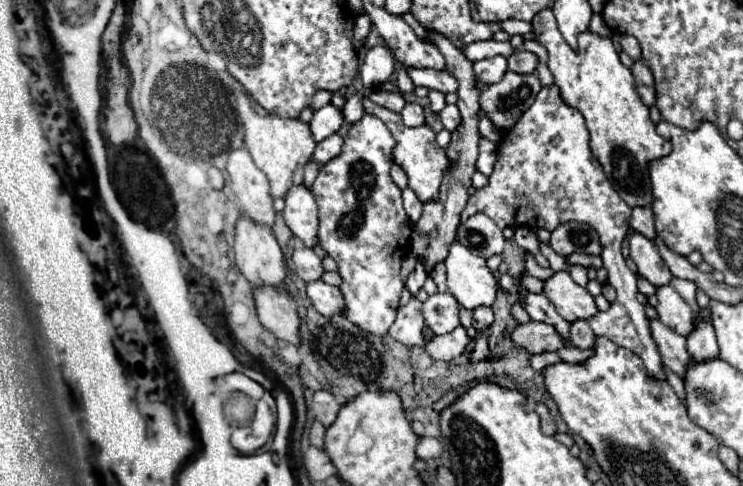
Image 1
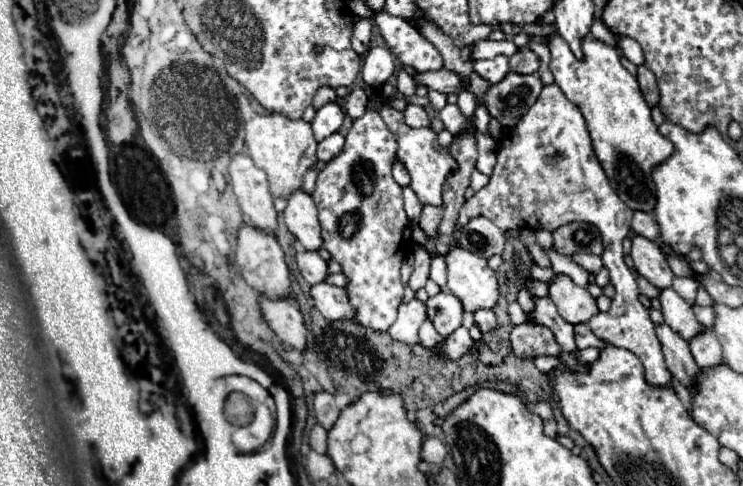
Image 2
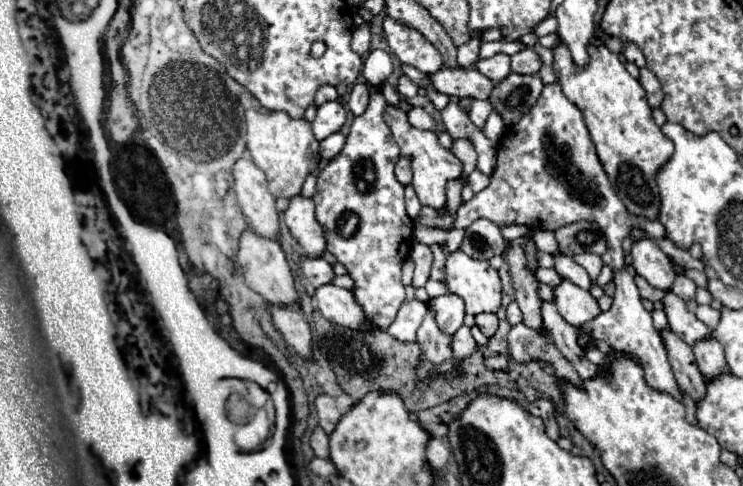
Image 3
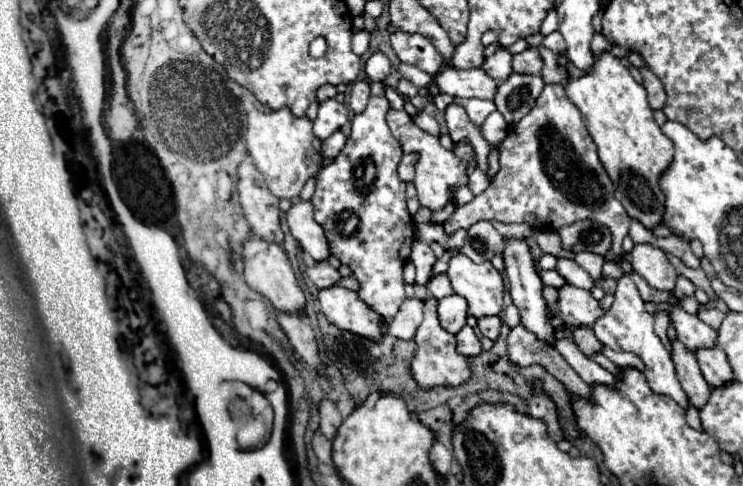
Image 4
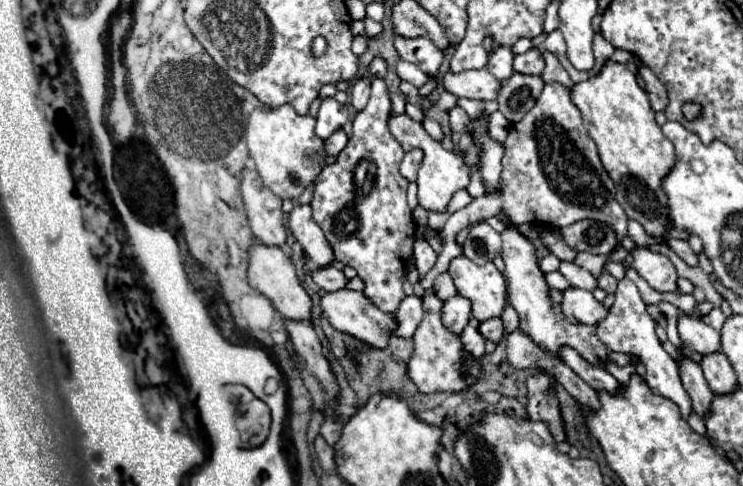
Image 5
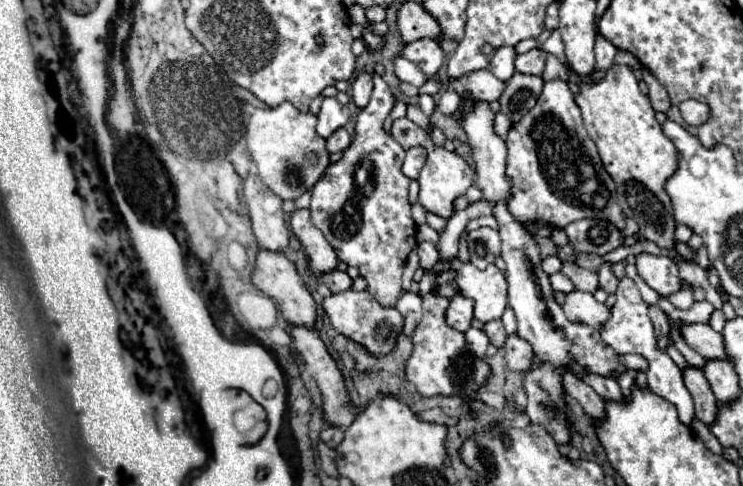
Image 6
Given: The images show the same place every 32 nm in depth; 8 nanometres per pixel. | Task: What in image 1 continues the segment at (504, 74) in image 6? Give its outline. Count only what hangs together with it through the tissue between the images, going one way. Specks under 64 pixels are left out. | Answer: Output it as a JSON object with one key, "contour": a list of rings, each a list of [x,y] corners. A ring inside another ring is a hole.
{"contour":[[[494,56],[494,58],[488,58],[488,60],[474,62],[474,76],[482,84],[498,82],[504,76],[506,70],[508,70],[508,64],[506,64],[506,58],[502,58],[502,56]]]}

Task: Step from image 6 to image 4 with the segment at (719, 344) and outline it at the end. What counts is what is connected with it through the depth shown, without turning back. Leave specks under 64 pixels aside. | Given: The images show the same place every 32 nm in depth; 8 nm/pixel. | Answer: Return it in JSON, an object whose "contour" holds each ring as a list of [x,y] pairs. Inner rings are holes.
{"contour":[[[670,300],[670,306],[672,310],[668,312],[670,320],[672,320],[672,326],[678,334],[680,340],[684,340],[684,344],[688,344],[688,348],[696,350],[700,348],[700,344],[716,344],[716,332],[706,326],[702,320],[696,318],[696,314],[688,314],[680,300]]]}

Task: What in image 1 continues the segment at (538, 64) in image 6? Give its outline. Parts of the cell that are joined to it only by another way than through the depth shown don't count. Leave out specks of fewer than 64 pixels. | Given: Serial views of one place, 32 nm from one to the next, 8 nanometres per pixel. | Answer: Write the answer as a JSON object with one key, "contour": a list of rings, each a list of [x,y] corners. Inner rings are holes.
{"contour":[[[518,50],[508,58],[508,68],[518,74],[530,74],[536,70],[536,66],[538,66],[538,58],[526,50]]]}

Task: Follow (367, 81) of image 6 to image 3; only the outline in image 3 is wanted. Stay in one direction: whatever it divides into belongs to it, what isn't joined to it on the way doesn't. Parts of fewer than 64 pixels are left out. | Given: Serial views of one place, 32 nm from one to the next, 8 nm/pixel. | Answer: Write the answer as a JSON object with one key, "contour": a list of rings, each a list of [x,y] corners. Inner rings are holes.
{"contour":[[[356,84],[350,92],[350,96],[348,96],[346,106],[352,112],[352,116],[360,116],[368,106],[368,86],[366,84]]]}

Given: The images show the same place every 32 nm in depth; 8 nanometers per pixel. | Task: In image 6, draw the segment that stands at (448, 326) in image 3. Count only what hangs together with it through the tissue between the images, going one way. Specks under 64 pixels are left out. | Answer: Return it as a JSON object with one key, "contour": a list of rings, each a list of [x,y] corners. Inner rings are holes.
{"contour":[[[456,294],[454,298],[450,298],[450,304],[446,308],[446,324],[452,326],[458,332],[464,332],[470,328],[472,322],[472,300]]]}

